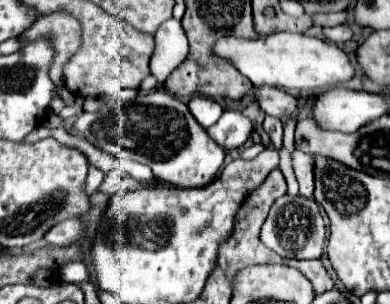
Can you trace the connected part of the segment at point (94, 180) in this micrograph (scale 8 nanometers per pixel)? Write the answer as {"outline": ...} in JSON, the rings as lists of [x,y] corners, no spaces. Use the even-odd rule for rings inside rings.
{"outline":[[[89,168],[89,174],[87,174],[87,182],[85,182],[85,192],[87,194],[93,194],[97,188],[99,188],[99,184],[103,182],[103,172],[101,170],[97,170],[97,168]]]}

